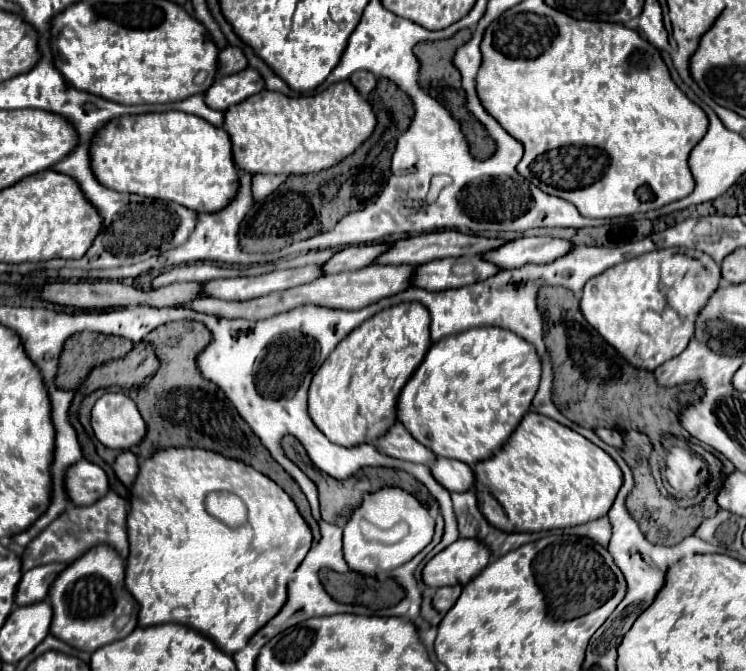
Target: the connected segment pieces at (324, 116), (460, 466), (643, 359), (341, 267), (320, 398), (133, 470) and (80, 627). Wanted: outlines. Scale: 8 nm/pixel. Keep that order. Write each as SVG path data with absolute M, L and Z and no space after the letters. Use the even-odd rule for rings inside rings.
M339 81L335 85L329 85L325 91L315 95L299 95L299 97L287 97L279 91L261 91L245 103L237 103L237 107L229 107L225 113L225 125L223 129L233 139L233 153L235 163L241 171L249 173L317 173L323 169L329 169L355 153L373 133L377 125L377 115L369 101L359 95L359 91L349 81Z
M437 457L437 461L431 465L431 471L437 475L439 483L445 483L445 487L449 487L449 491L465 493L475 485L475 471L463 461Z
M657 249L651 253L643 253L633 257L631 261L623 261L601 275L587 281L581 297L581 311L589 325L601 333L601 337L613 345L631 365L655 371L661 363L677 357L685 351L695 333L695 321L701 313L701 307L709 301L709 297L717 291L721 281L719 265L703 251L697 255L681 253L679 249Z
M371 243L371 245L361 245L361 247L347 247L339 253L335 253L325 265L325 273L341 273L349 269L363 269L369 267L371 263L377 261L385 251L389 251L389 243Z
M409 301L379 311L337 345L309 389L309 415L329 441L343 447L373 443L397 423L401 387L407 385L431 347L429 327L427 307Z
M123 451L117 461L113 463L113 469L117 473L117 477L121 479L123 485L131 487L137 479L137 473L139 473L139 457L131 451Z
M93 547L93 551L87 551L83 555L83 559L73 561L59 577L57 583L53 583L53 591L49 591L49 601L53 607L53 627L51 627L51 635L55 635L57 639L69 643L75 649L81 651L97 651L103 645L109 645L113 641L119 641L123 637L127 637L133 629L135 629L135 615L139 613L139 603L133 599L133 595L129 593L127 585L125 585L125 565L123 559L111 551L111 547ZM121 615L129 615L131 623L125 629L117 629L115 621Z

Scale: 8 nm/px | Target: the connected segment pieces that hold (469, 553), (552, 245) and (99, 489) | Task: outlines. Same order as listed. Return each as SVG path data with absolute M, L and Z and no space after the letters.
M461 537L425 565L423 581L433 589L445 585L467 585L489 565L489 559L491 551L485 543Z
M525 237L509 241L501 251L493 251L493 255L483 255L491 263L497 263L501 269L517 269L527 263L551 263L567 253L571 253L573 243L555 237Z
M89 461L75 463L67 471L67 493L75 505L89 505L101 499L101 495L109 493L109 477L107 473Z

